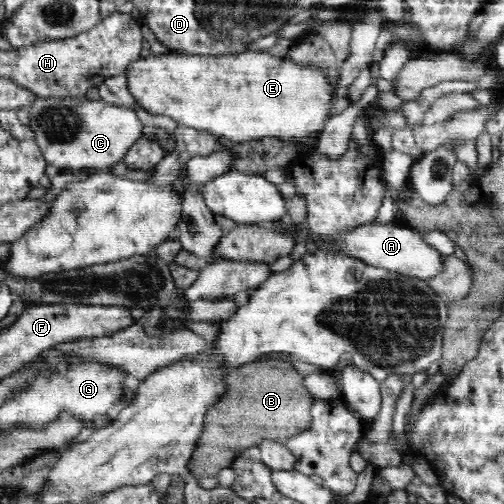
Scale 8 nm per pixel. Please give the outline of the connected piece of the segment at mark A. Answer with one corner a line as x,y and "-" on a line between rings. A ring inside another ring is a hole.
370,223
362,227
356,227
352,234
347,236
345,247
346,251
351,253
351,256
358,257
359,260
366,261
367,264
378,265
380,268
386,268
404,276
418,277
426,281
436,278
444,272
444,258
442,258
442,264
440,264
440,254
434,248
430,248
428,244
424,244
422,238
418,236
418,231
408,230
408,226

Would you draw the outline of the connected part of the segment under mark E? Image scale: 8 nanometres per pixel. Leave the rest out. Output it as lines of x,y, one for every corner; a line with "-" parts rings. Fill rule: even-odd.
170,52
162,55
151,54
147,57
141,57
136,62
130,64
128,72
124,75
126,77
127,89
131,92
132,97
134,97
134,101
146,112
152,115
168,116
172,120
175,120
176,123
180,123
180,125
204,132
214,138
224,137
234,144
246,143
258,139
276,139
280,143
289,146
290,140
294,138
296,142
298,140
306,140
306,148
310,148
312,144
317,144
316,146
318,146
319,141
316,132
324,128
324,122
330,116
330,108
332,108
332,102
330,102
332,100
332,90
334,90
332,88
332,82
326,82
326,78
318,70
314,70
314,68
298,68
288,58
276,58
276,56
270,56
266,52
260,52
260,54
258,52
244,52
244,54
238,54
238,56
234,56
234,53
221,53
216,56
200,56
199,53
182,55
180,53
174,54

